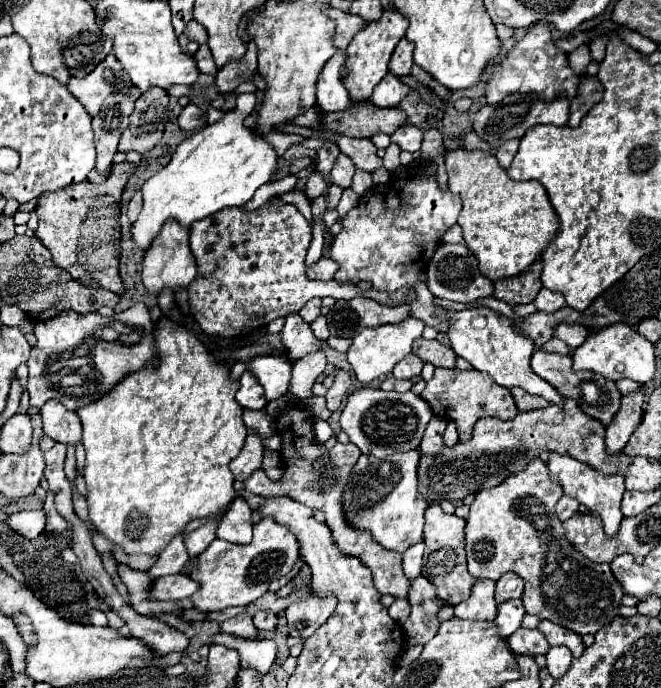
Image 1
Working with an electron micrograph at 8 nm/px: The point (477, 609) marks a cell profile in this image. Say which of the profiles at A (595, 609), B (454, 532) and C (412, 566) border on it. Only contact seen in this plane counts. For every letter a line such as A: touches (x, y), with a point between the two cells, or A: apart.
A: touches (486, 578)
B: touches (468, 594)
C: apart

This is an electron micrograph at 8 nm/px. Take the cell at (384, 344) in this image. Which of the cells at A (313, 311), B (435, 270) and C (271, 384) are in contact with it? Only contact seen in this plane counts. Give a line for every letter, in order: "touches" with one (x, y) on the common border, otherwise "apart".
A: apart
B: apart
C: apart

